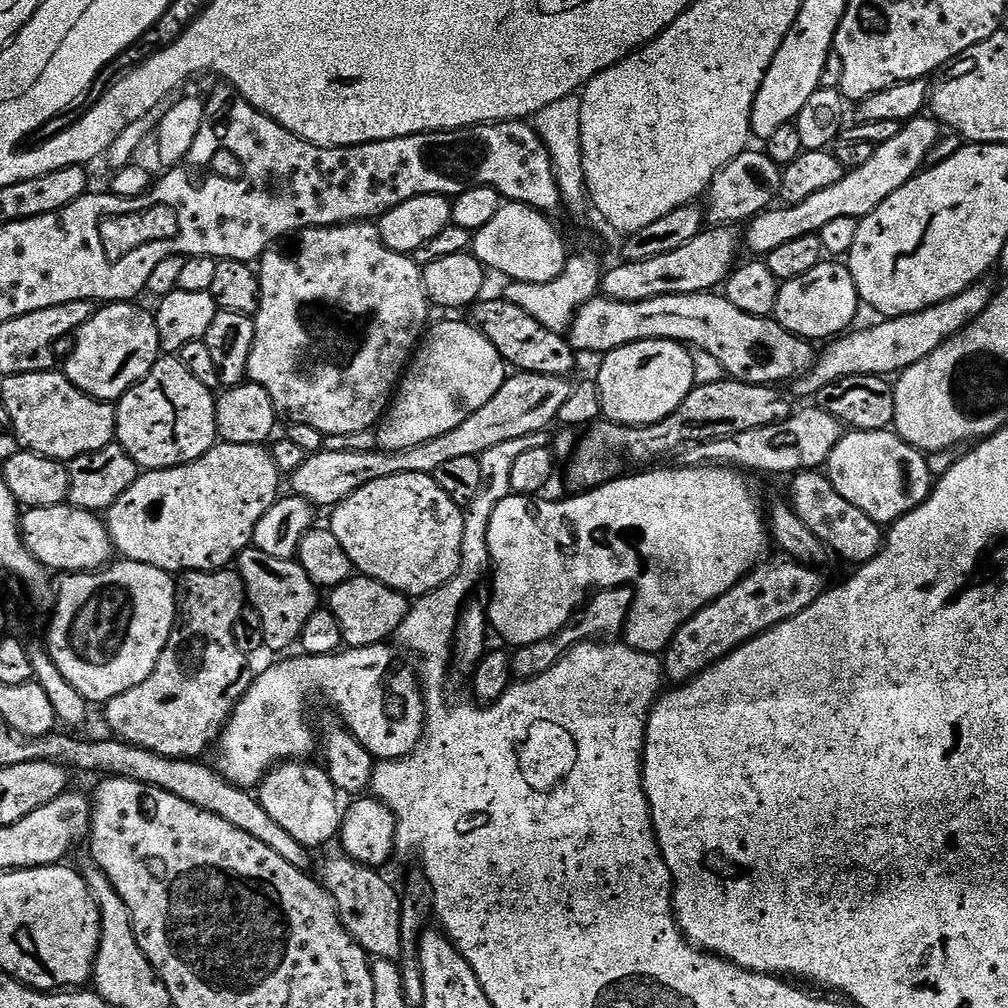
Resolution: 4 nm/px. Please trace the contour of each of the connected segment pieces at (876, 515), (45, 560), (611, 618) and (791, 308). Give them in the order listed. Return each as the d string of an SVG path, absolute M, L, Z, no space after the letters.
M848 430L828 455L826 475L846 502L858 506L858 510L862 510L862 514L869 516L875 524L891 526L895 520L910 514L910 510L922 506L932 493L934 475L924 460L927 460L925 453L911 448L895 431Z
M67 502L27 509L20 517L20 535L33 558L53 573L94 572L105 567L114 556L107 523L97 513L76 508Z
M628 586L623 588L606 588L597 591L575 613L574 618L568 621L568 624L563 630L548 640L539 640L533 644L519 645L511 653L513 677L519 678L520 680L533 680L535 676L540 676L542 673L551 670L576 645L585 642L604 642L609 638L619 637L616 635L619 632L621 635L625 631L628 622L628 611L632 608L633 595L633 589Z
M821 262L814 266L814 270L806 270L802 278L781 283L774 319L790 334L801 336L803 340L828 342L847 333L855 325L852 323L859 308L862 308L862 301L847 263Z

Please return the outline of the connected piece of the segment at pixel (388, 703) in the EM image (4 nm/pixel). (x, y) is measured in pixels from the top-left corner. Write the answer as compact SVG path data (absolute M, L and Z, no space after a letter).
M382 643L348 648L335 656L297 654L293 660L270 665L253 679L220 733L216 772L234 786L252 790L277 764L307 761L318 748L317 733L308 725L308 696L319 692L336 707L335 715L377 761L410 755L424 734L424 693L417 673L396 668L397 649L388 647Z

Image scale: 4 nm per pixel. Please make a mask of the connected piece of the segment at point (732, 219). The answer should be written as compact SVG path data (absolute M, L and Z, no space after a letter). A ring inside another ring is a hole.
M749 150L738 154L718 174L714 174L706 193L706 220L712 226L740 226L753 216L767 212L777 203L780 194L781 165L768 157L767 151ZM744 220L744 221L743 221Z

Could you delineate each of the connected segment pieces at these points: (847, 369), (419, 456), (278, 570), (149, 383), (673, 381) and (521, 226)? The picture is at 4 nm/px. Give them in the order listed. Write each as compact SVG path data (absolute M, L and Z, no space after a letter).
M988 282L971 284L962 294L950 298L941 304L930 306L921 312L909 316L894 316L881 319L881 324L873 328L864 328L861 332L849 331L839 338L833 339L827 345L824 353L819 353L818 359L812 367L795 381L796 392L800 396L815 397L822 390L822 386L830 386L830 382L850 378L851 376L882 376L891 377L904 369L914 366L914 362L922 362L945 340L952 339L959 332L964 331L969 323L988 309L992 301L994 288Z
M517 371L509 375L498 394L494 394L494 398L490 398L490 402L486 402L482 410L470 414L470 418L466 418L462 426L450 430L445 436L422 442L422 446L414 446L410 450L397 452L315 452L304 459L296 472L291 473L291 491L317 509L328 510L341 504L362 486L378 482L378 478L394 478L394 474L435 474L438 466L443 466L454 458L479 458L486 450L490 450L490 446L498 446L510 438L526 438L535 432L545 431L549 427L547 424L556 420L558 410L562 410L566 398L570 398L572 386L573 381L563 376Z
M255 546L245 548L236 557L234 568L244 583L247 603L254 610L258 610L258 618L262 618L264 648L273 648L274 651L280 652L291 644L295 645L306 622L310 622L310 616L322 604L321 593L306 574L306 570L302 570L302 566L295 559L273 558Z
M164 354L116 404L116 440L142 470L177 468L202 458L217 443L213 389L202 386L175 355Z
M643 340L603 353L600 373L594 376L602 398L602 416L614 424L637 428L662 422L696 387L692 352L677 340Z
M511 202L501 203L498 214L486 222L472 237L471 253L478 257L484 264L485 269L501 272L504 276L509 276L509 281L517 284L540 284L553 282L558 278L563 268L568 262L570 249L564 245L564 236L556 229L556 224L551 215L539 212L536 208L531 208L525 204L513 204Z

